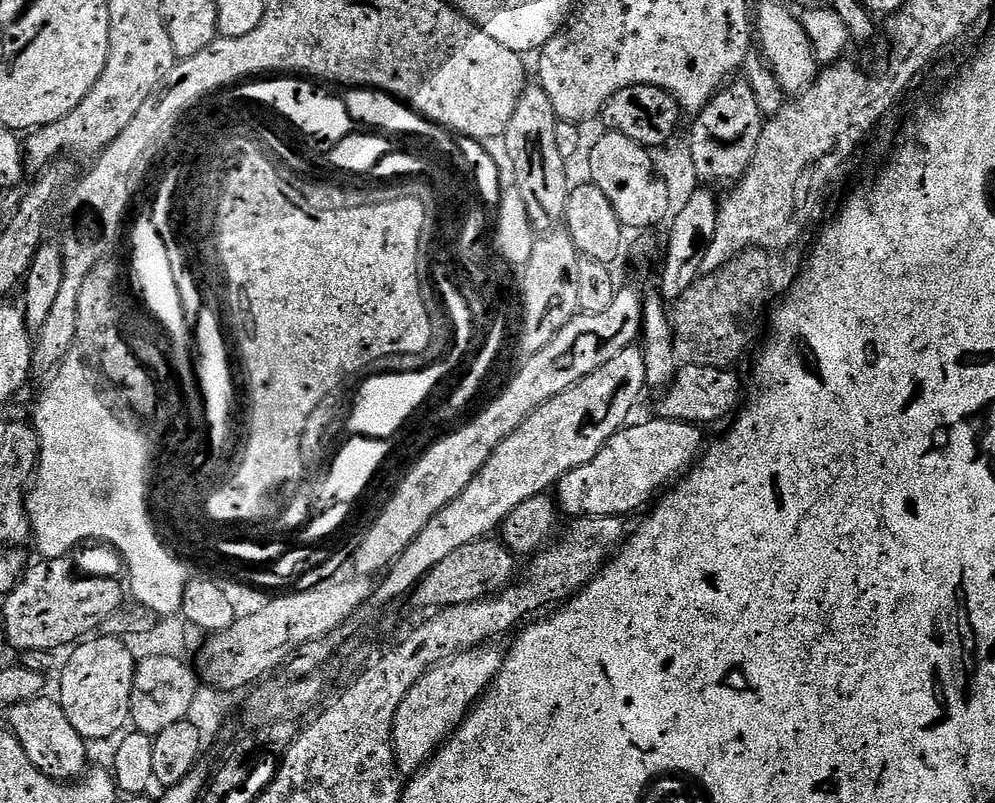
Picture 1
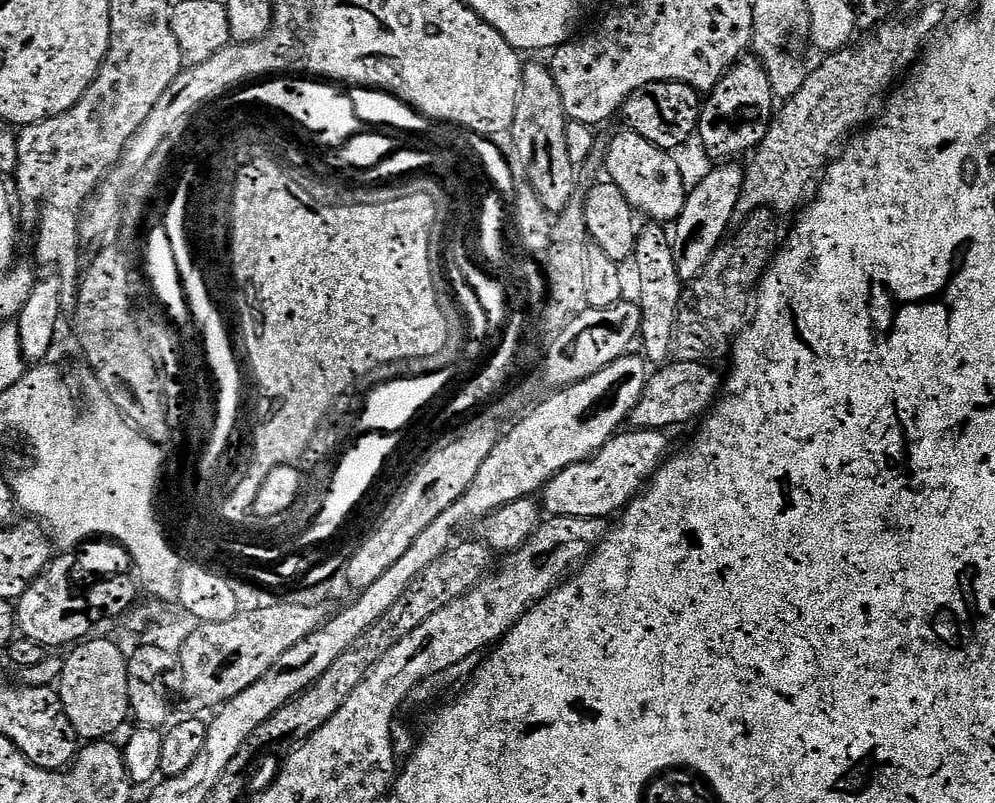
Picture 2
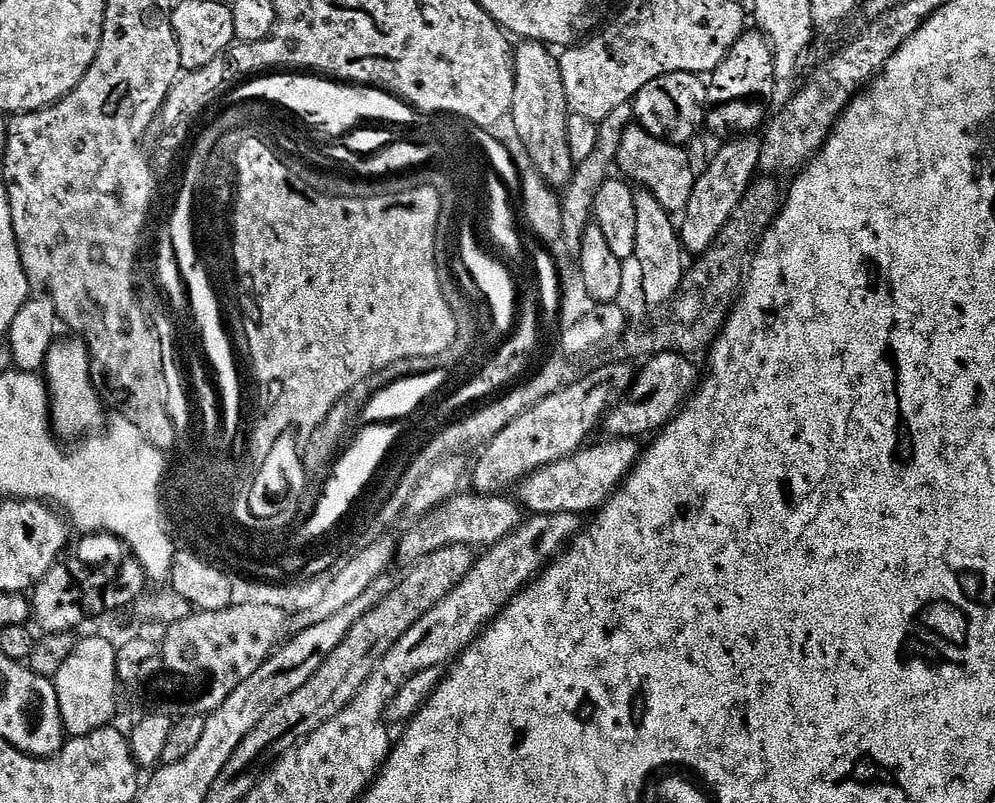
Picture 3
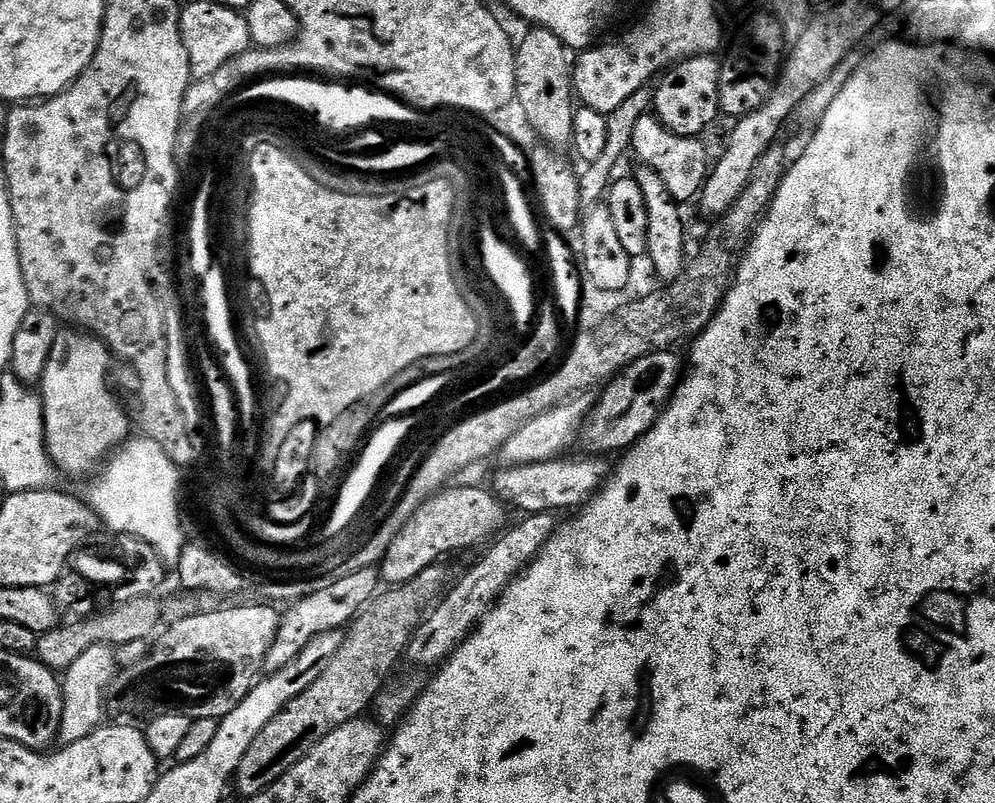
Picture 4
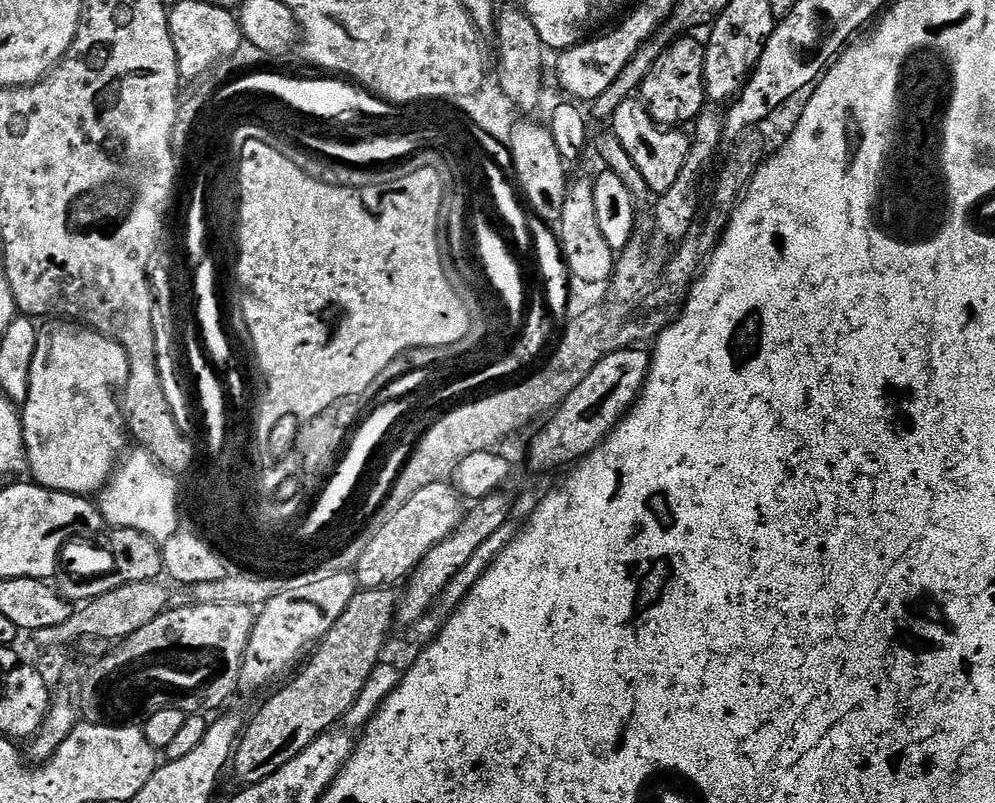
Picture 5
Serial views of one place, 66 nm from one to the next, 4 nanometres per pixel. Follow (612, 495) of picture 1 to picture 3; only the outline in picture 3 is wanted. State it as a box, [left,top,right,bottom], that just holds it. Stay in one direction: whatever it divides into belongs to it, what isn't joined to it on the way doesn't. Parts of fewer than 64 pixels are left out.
[518,438,642,514]

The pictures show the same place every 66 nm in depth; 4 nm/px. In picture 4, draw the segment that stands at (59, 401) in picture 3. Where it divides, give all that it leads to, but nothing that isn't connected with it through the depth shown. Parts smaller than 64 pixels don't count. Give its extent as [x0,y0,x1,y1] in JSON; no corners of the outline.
[38,331,130,476]

